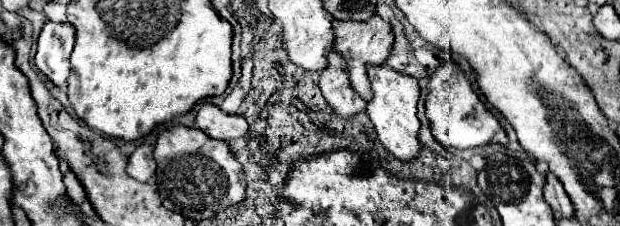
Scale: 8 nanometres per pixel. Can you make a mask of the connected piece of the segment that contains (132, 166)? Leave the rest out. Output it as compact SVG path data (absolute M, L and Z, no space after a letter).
M141 144L137 150L129 156L127 162L127 174L139 182L147 182L155 174L155 158L153 158L153 146Z

